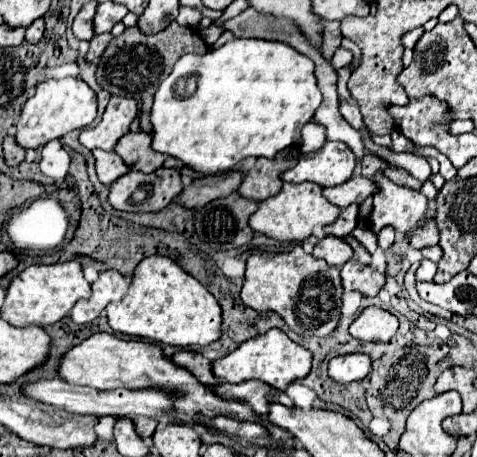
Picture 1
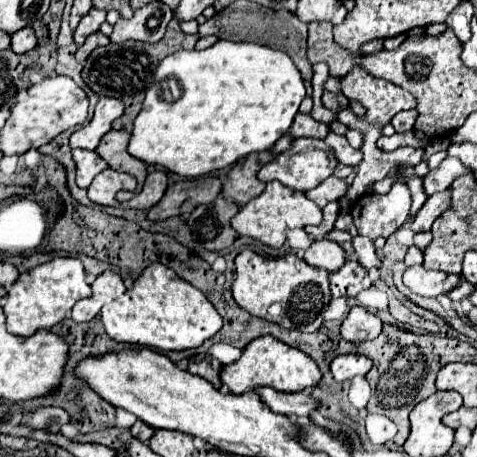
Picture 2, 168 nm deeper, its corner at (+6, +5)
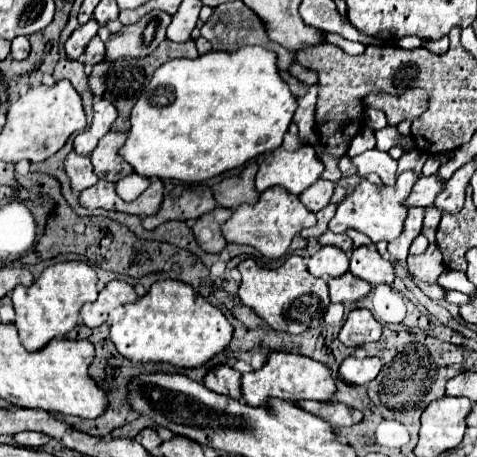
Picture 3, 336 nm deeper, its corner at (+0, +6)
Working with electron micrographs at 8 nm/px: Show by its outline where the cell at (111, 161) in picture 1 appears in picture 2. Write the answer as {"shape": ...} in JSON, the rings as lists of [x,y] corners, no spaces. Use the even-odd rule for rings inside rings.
{"shape":[[[73,149],[73,161],[77,165],[77,185],[89,187],[95,175],[99,175],[103,169],[107,169],[107,163],[101,161],[101,157],[95,151],[85,149]]]}

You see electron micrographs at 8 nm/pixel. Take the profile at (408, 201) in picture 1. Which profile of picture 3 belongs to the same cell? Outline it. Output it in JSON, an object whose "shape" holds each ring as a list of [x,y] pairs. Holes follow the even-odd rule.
{"shape":[[[403,172],[399,178],[397,178],[397,184],[391,186],[391,188],[375,188],[373,184],[369,184],[367,180],[363,180],[363,184],[359,184],[357,190],[349,192],[343,202],[337,206],[337,214],[335,218],[329,222],[329,230],[331,232],[345,232],[347,228],[355,228],[363,234],[367,234],[371,238],[371,242],[379,242],[379,240],[385,240],[385,242],[391,242],[395,240],[401,230],[403,230],[403,222],[407,218],[407,212],[409,212],[409,206],[405,204],[405,200],[409,198],[411,194],[411,186],[415,184],[417,180],[417,174],[413,172]]]}

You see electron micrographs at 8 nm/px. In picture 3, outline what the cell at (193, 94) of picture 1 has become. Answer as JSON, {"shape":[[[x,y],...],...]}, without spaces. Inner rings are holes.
{"shape":[[[247,46],[247,48],[239,48],[235,52],[207,52],[203,56],[197,56],[195,60],[191,58],[175,58],[171,62],[165,62],[163,66],[159,66],[151,78],[151,82],[147,84],[147,88],[143,90],[141,98],[137,100],[133,112],[131,112],[131,130],[129,130],[129,138],[125,142],[125,146],[119,150],[119,154],[133,166],[133,170],[139,176],[147,176],[147,178],[161,178],[161,180],[181,180],[181,182],[203,182],[209,180],[217,174],[223,174],[227,170],[239,168],[243,166],[247,160],[271,152],[275,148],[281,146],[283,136],[293,120],[293,114],[297,110],[297,98],[293,96],[289,84],[279,76],[279,66],[277,66],[277,54],[271,50],[265,50],[261,46]]]}

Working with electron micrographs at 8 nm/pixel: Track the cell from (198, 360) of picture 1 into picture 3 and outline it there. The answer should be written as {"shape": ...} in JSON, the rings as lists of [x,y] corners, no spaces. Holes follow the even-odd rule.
{"shape":[[[217,366],[213,370],[209,370],[205,374],[205,386],[219,392],[219,394],[225,394],[233,400],[241,400],[241,372],[237,372],[235,368],[231,366]]]}

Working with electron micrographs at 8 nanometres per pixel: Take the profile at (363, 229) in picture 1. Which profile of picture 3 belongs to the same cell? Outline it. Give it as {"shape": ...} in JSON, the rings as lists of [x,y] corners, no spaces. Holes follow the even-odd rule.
{"shape":[[[375,244],[359,246],[351,254],[351,272],[371,286],[377,286],[381,282],[393,284],[393,264],[383,260],[383,256],[377,252]]]}

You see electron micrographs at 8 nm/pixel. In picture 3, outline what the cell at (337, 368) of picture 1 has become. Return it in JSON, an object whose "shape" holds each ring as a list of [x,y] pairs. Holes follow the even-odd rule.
{"shape":[[[349,356],[339,366],[339,380],[347,384],[369,384],[381,370],[379,358]]]}

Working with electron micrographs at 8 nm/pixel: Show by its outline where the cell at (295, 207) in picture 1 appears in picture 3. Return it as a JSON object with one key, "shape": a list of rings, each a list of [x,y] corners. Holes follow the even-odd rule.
{"shape":[[[281,186],[267,188],[257,204],[241,204],[233,210],[233,216],[223,224],[223,236],[227,242],[235,244],[249,244],[257,248],[265,258],[279,258],[289,248],[295,234],[303,228],[315,226],[317,218],[311,210],[307,210],[299,198]]]}

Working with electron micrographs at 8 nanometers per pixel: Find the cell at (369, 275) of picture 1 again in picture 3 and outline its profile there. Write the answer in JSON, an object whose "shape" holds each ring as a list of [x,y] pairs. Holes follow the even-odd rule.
{"shape":[[[347,272],[339,278],[329,278],[327,284],[329,284],[331,302],[343,302],[343,304],[361,300],[373,288],[369,282],[363,282],[361,278],[355,278],[351,272]]]}

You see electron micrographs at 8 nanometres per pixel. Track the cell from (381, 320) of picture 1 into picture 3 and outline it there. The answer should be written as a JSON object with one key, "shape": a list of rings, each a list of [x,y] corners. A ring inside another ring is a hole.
{"shape":[[[357,308],[357,310],[349,312],[345,326],[339,332],[339,340],[345,346],[357,348],[367,342],[379,340],[381,330],[383,330],[383,326],[373,318],[373,314],[367,308]]]}

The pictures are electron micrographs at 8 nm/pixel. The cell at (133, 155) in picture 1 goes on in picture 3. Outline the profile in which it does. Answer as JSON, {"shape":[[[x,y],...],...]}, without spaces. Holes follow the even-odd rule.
{"shape":[[[107,132],[99,140],[97,148],[91,152],[91,162],[93,162],[95,174],[99,178],[117,182],[117,180],[133,174],[131,166],[127,166],[127,162],[123,162],[123,158],[119,158],[119,150],[125,140],[127,140],[127,134],[123,134],[123,132]]]}

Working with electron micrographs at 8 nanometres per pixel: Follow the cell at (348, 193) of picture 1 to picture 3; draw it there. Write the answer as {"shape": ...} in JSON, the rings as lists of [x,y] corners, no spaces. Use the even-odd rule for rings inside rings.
{"shape":[[[319,180],[313,186],[309,186],[303,194],[299,194],[299,198],[311,212],[319,212],[329,204],[329,200],[333,196],[333,190],[335,190],[333,182]]]}

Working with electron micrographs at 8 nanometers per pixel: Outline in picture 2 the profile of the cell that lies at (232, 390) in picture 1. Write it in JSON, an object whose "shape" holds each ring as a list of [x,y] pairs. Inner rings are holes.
{"shape":[[[261,387],[261,389],[257,389],[257,393],[269,407],[273,407],[273,411],[281,411],[289,417],[301,417],[301,415],[309,417],[313,409],[321,407],[321,403],[317,399],[313,399],[311,395],[305,395],[305,393],[281,395],[281,391],[273,391],[269,387]]]}

